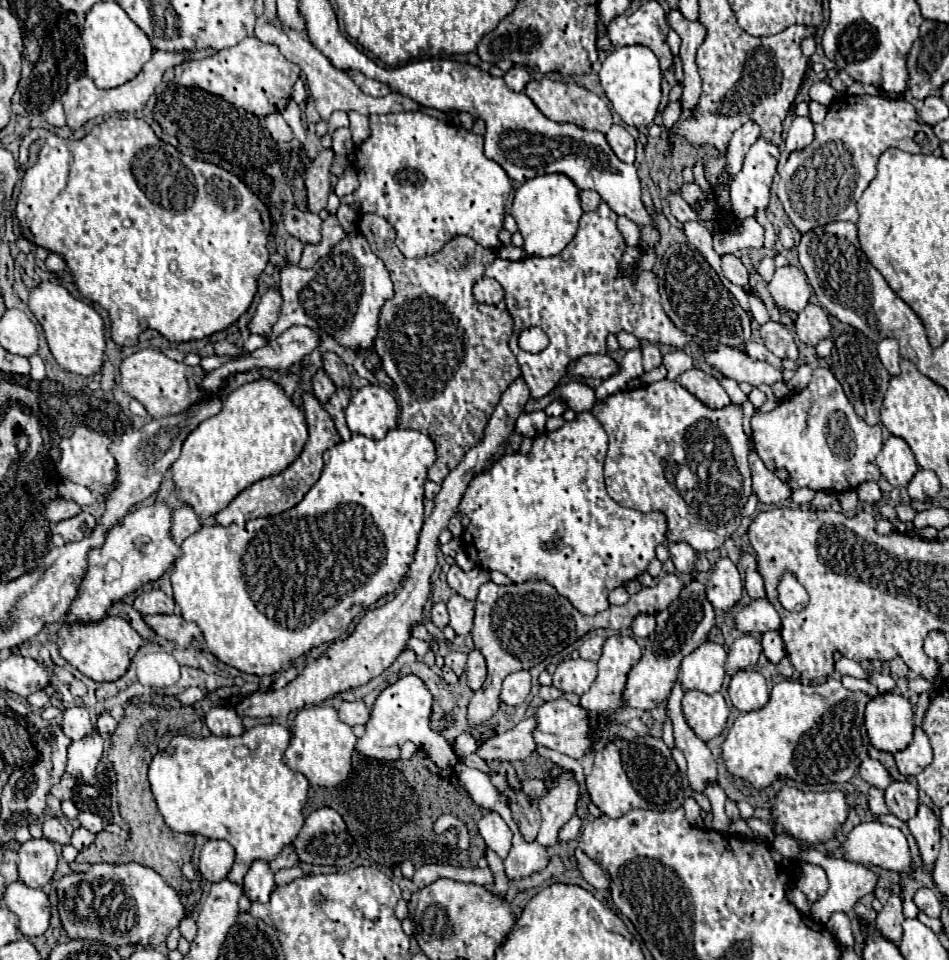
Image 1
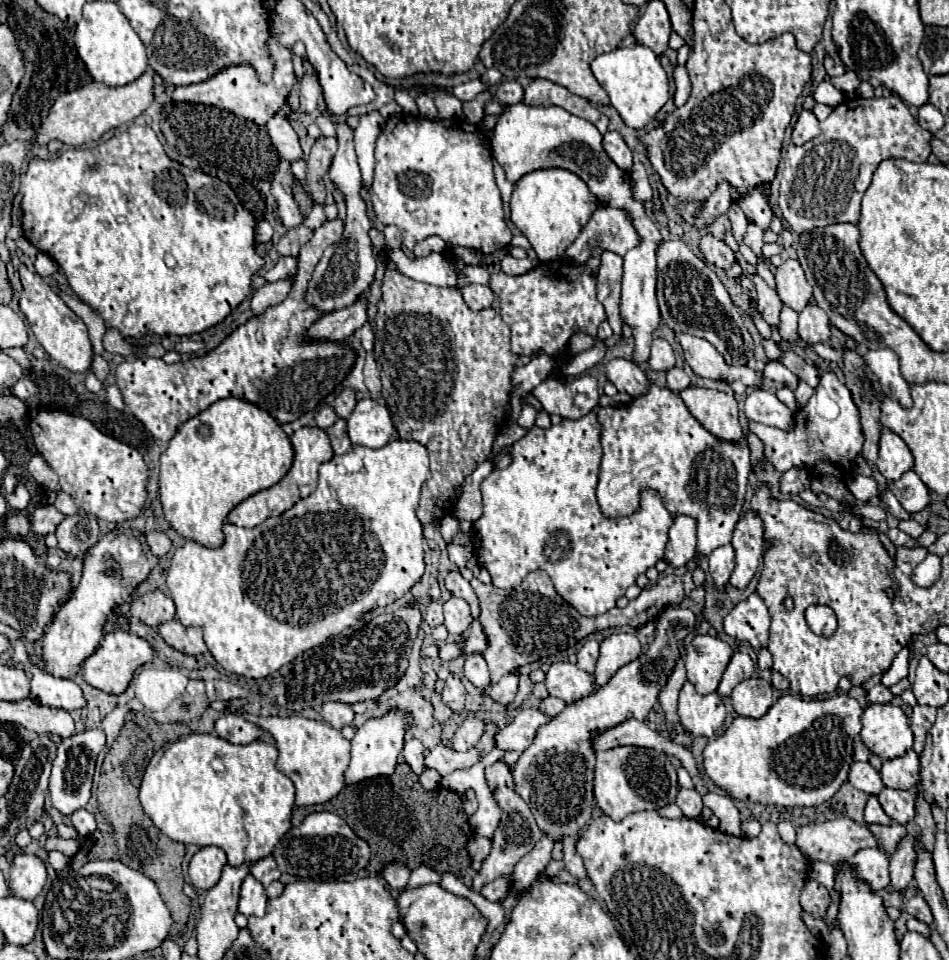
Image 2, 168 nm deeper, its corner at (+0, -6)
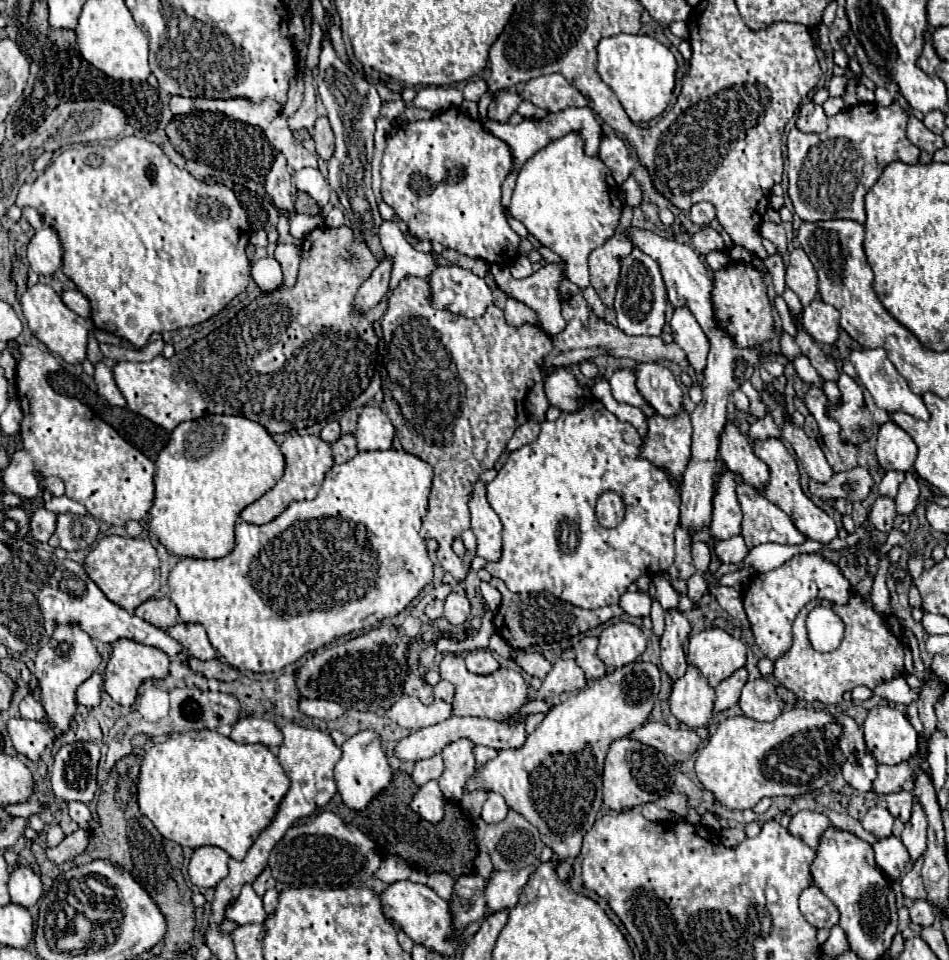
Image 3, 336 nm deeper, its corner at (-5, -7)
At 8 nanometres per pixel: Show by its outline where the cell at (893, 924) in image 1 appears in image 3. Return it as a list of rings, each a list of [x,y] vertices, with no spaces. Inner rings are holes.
[[[919,802],[913,804],[911,820],[905,824],[905,828],[899,836],[901,836],[903,844],[907,846],[911,860],[917,860],[925,852],[925,848],[927,848],[927,820],[925,820],[925,810]]]

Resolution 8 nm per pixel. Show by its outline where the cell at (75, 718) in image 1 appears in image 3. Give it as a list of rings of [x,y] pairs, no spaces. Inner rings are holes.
[[[27,694],[27,696],[21,700],[19,712],[21,712],[23,718],[29,718],[29,720],[41,720],[41,718],[45,718],[43,706],[41,706],[31,694]]]

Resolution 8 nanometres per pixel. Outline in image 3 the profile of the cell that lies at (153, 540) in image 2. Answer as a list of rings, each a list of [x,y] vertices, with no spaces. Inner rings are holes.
[[[103,536],[101,542],[85,558],[87,576],[101,588],[101,592],[117,606],[133,612],[139,604],[159,592],[159,558],[149,538],[131,536]]]

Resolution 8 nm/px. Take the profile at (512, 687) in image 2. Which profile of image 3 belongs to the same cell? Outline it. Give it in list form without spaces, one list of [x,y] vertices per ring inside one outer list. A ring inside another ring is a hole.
[[[445,654],[439,662],[439,676],[441,680],[447,680],[455,686],[455,700],[453,700],[453,714],[455,716],[479,716],[479,718],[491,718],[497,722],[505,722],[507,718],[515,716],[521,706],[529,702],[529,690],[527,682],[517,670],[511,668],[499,668],[489,676],[473,674],[465,668],[465,660],[459,654]]]

